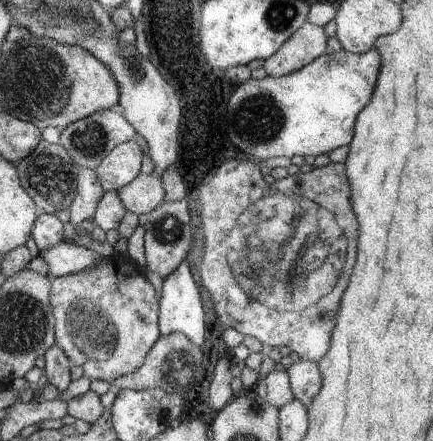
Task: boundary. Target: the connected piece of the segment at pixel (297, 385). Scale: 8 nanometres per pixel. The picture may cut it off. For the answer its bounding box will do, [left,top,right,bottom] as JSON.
[286,359,322,408]

